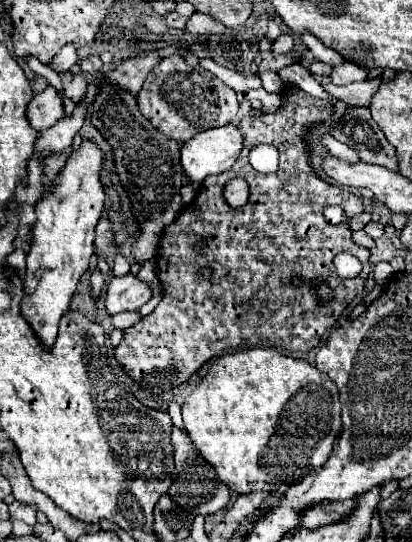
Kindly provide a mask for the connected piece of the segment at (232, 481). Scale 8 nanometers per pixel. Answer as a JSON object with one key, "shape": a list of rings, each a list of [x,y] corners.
{"shape":[[[273,348],[237,350],[217,358],[207,376],[183,402],[181,410],[185,430],[195,444],[197,454],[205,458],[205,462],[215,468],[221,482],[237,494],[249,494],[255,490],[279,492],[283,486],[299,482],[311,470],[323,466],[341,430],[339,390],[333,380],[309,362],[293,360]]]}

